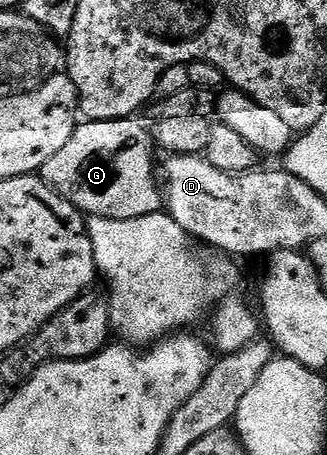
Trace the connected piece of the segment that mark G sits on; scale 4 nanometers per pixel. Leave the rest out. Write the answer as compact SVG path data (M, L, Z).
M135 117L115 118L105 122L81 121L66 144L38 171L39 177L53 190L62 195L74 208L85 216L110 220L138 220L138 216L161 213L162 186L158 181L158 166L152 163L153 147L150 134L136 123Z

